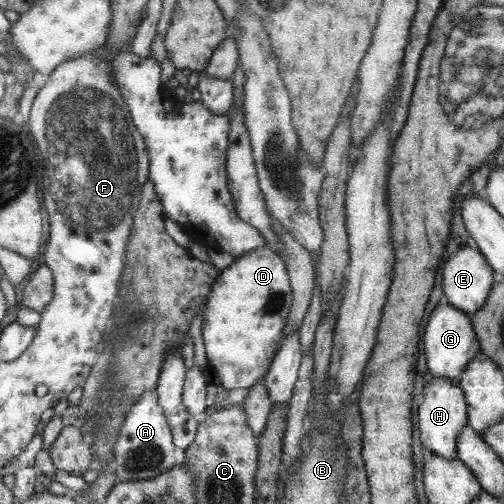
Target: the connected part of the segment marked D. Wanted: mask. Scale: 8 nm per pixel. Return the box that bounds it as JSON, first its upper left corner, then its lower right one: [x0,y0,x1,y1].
[201,246,292,391]

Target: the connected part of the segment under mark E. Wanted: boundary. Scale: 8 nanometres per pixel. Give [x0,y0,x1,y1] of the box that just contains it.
[441,246,495,318]

